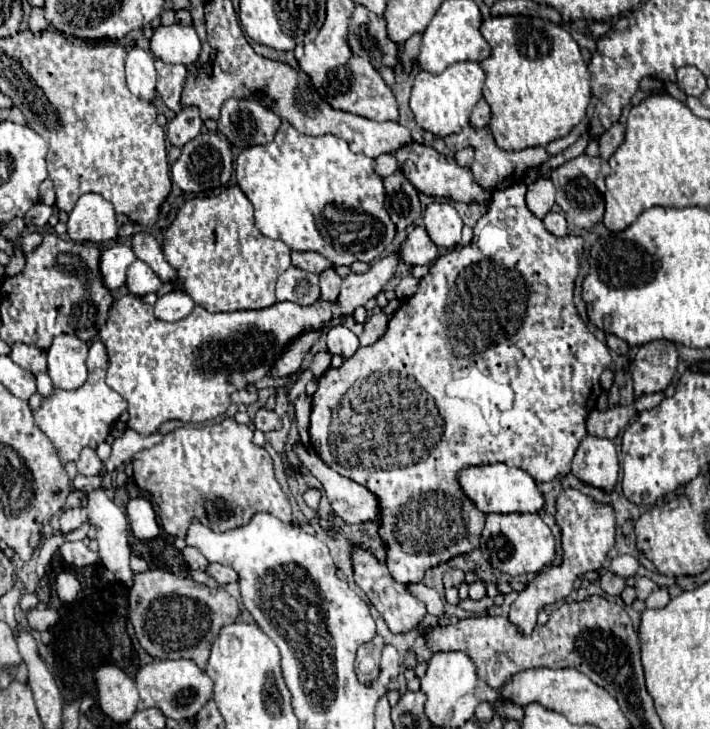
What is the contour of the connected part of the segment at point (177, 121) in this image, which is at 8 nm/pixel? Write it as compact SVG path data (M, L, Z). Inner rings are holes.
M183 107L167 125L167 137L175 147L183 147L203 129L203 119L197 107Z

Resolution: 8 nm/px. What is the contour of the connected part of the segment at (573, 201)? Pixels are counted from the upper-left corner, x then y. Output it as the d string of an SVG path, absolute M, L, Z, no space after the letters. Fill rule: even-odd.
M579 155L551 173L551 181L557 185L557 205L573 219L579 229L591 229L597 221L603 219L605 213L605 177L609 175L609 167L601 157Z

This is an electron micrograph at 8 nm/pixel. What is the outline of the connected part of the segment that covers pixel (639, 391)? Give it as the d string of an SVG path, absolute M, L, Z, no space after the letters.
M651 341L639 347L633 359L635 397L665 391L677 369L677 349L671 341Z

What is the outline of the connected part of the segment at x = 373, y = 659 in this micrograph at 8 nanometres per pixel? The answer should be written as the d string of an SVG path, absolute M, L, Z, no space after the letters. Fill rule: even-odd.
M375 637L373 641L359 647L357 659L355 659L355 671L357 671L357 677L361 679L363 685L369 685L377 679L377 675L379 675L379 657L381 657L383 647L385 647L385 643L383 643L381 637Z

